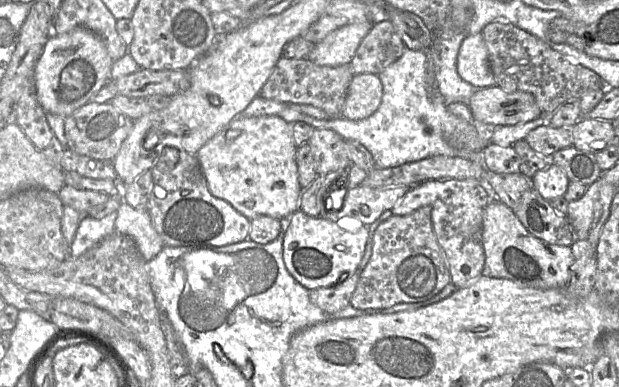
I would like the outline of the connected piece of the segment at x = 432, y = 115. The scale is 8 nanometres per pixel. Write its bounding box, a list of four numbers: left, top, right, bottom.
[278,48,459,168]

